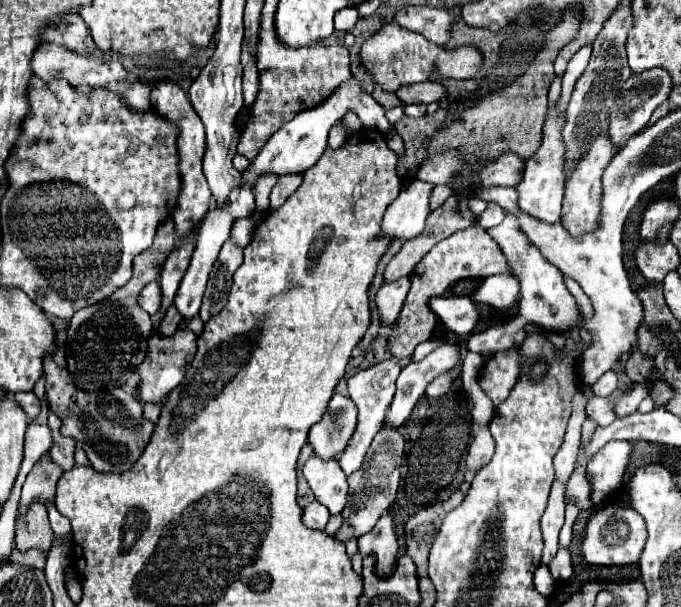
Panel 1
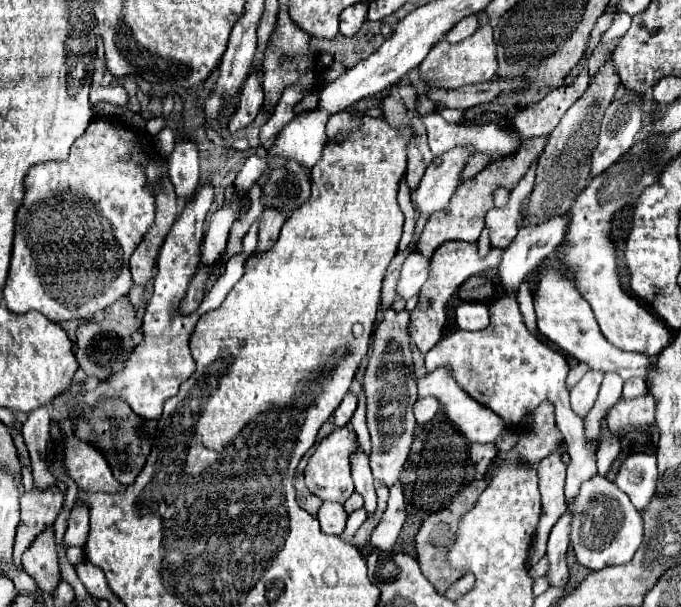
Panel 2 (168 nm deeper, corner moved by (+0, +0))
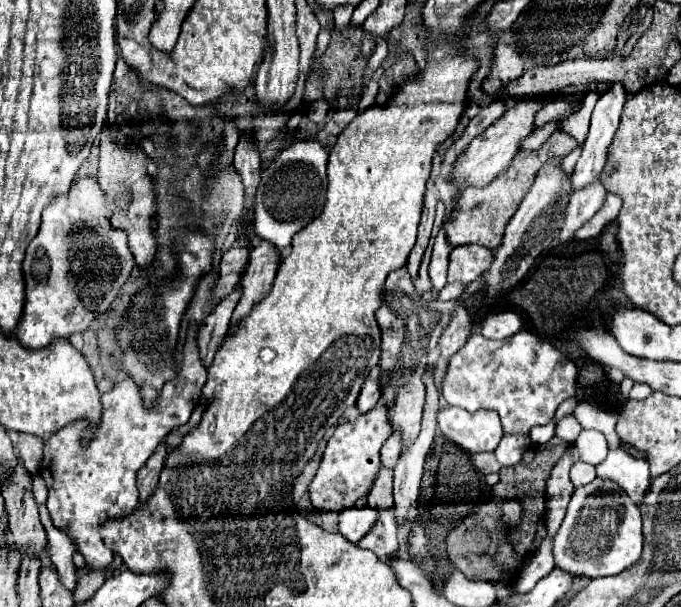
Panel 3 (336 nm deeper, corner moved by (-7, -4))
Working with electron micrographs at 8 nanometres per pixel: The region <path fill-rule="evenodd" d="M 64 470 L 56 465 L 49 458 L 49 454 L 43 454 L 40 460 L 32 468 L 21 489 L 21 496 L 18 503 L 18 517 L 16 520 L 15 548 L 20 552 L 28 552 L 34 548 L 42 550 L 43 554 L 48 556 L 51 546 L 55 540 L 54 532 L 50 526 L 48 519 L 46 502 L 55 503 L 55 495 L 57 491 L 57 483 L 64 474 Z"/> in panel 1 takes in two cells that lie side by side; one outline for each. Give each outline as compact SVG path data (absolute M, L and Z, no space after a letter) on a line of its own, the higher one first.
M43 454L40 460L32 468L21 489L18 503L18 515L26 515L33 503L55 503L57 483L64 474L64 470L49 458L49 454Z
M33 503L26 515L18 515L16 520L15 548L28 552L34 548L42 550L48 556L55 540L54 532L48 519L47 507Z

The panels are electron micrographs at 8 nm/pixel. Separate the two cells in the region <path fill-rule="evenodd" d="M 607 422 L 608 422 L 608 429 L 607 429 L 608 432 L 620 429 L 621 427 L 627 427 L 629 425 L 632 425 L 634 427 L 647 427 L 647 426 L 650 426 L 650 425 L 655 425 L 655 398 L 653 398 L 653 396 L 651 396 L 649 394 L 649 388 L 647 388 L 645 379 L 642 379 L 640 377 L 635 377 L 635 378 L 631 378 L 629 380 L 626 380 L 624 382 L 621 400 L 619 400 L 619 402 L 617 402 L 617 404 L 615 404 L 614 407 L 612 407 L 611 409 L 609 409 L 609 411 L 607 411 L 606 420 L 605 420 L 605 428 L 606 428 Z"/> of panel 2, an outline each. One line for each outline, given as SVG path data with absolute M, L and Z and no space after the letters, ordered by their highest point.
M635 377L624 382L621 399L639 398L646 393L649 393L649 388L647 388L645 379Z
M649 393L641 396L639 398L633 399L621 399L617 404L614 405L609 411L607 411L606 420L605 420L605 428L606 423L608 422L608 432L620 429L621 427L627 427L632 425L634 427L647 427L650 425L655 425L655 398L651 396Z

